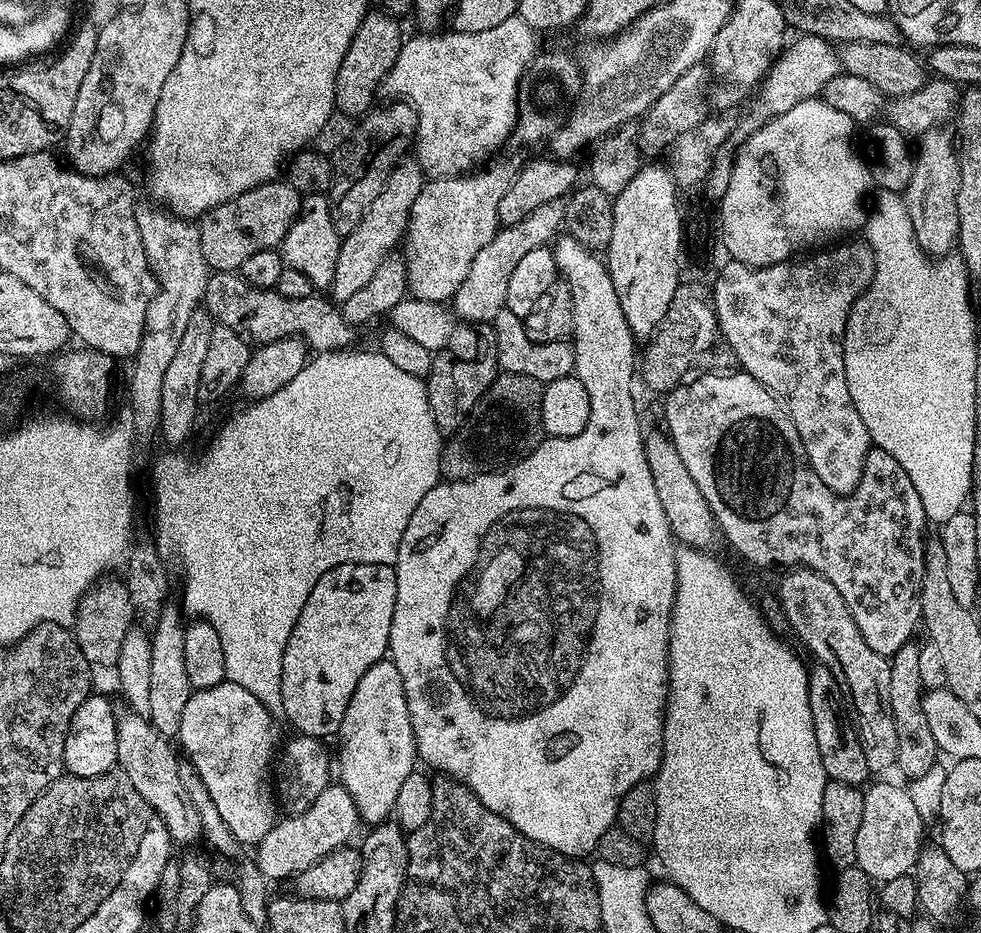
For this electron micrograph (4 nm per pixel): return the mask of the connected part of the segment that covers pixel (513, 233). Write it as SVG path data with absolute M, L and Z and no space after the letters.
M563 199L548 201L536 210L531 210L520 222L501 227L495 238L486 242L482 250L478 250L474 262L470 262L470 271L466 278L462 278L462 286L458 286L450 301L451 311L461 321L469 320L468 324L472 326L495 321L496 315L506 307L506 290L510 290L510 278L514 275L518 262L522 262L522 258L530 254L530 250L547 248L561 235L565 227L565 207Z

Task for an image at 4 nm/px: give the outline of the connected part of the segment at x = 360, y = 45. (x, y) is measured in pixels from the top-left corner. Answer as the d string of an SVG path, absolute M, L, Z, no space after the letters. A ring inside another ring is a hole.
M369 10L362 18L354 34L354 42L350 42L350 50L346 50L346 58L342 58L342 66L338 66L336 108L339 111L345 112L350 117L360 118L377 103L376 92L378 96L385 78L390 74L400 53L402 43L400 24L401 21L397 17L390 16L383 10L377 12Z

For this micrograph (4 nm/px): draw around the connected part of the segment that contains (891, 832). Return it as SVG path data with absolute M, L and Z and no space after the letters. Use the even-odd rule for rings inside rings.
M869 783L862 802L862 820L858 825L855 867L861 868L873 882L909 875L916 867L916 859L926 840L924 828L926 822L914 807L907 787Z

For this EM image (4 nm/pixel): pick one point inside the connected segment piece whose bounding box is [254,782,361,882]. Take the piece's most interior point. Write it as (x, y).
(295, 842)

